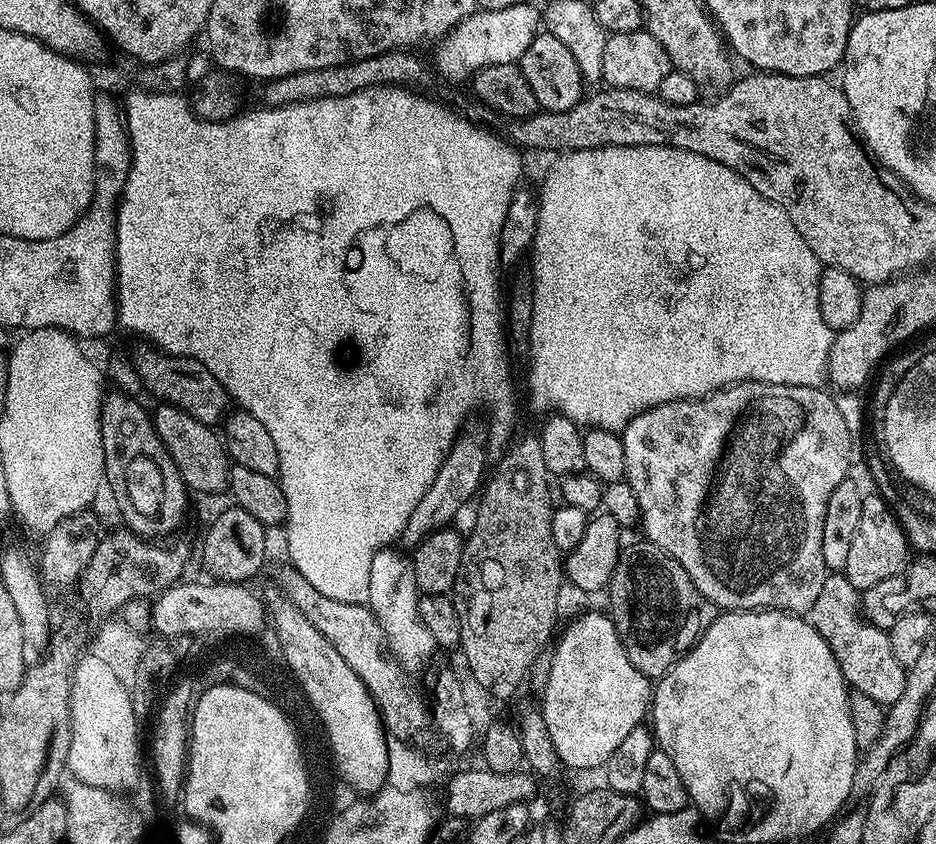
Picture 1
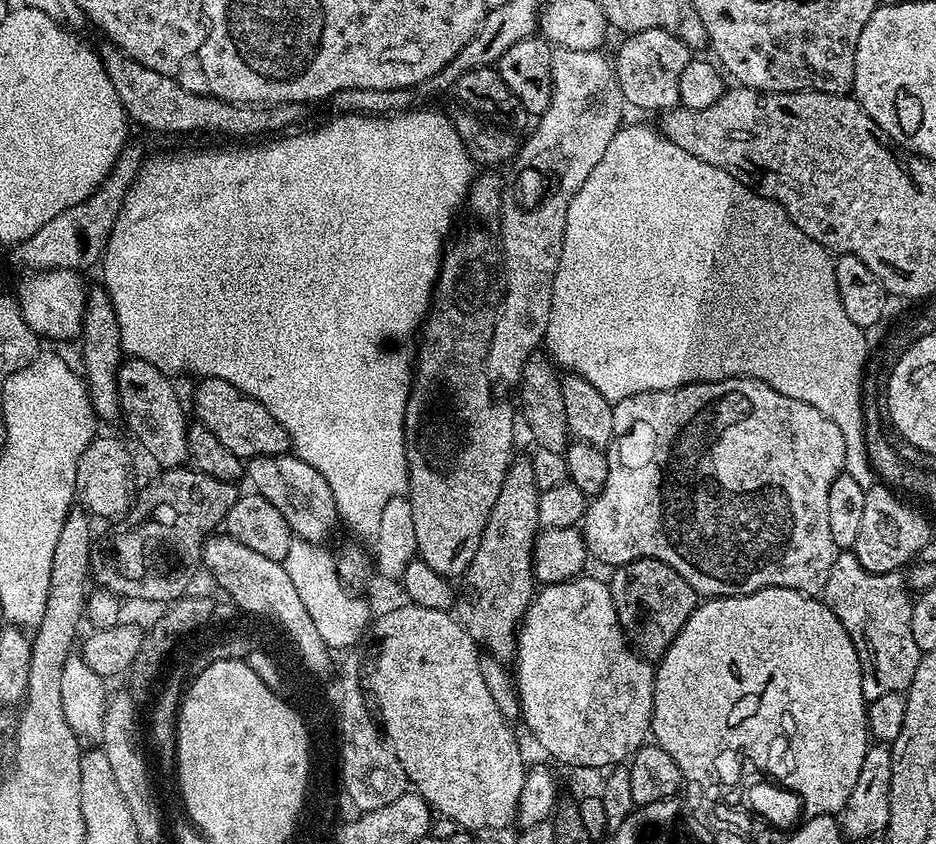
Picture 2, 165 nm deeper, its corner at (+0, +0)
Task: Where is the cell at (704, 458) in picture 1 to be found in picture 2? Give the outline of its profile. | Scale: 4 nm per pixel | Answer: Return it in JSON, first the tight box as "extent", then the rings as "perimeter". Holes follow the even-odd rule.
{"extent":[582,376,846,598],"perimeter":[[[733,376],[731,380],[715,380],[709,384],[683,384],[681,388],[634,394],[630,398],[622,398],[615,401],[612,413],[614,414],[614,434],[606,449],[608,453],[606,486],[597,496],[591,497],[589,506],[584,511],[582,521],[584,541],[588,547],[588,555],[593,561],[601,560],[604,564],[619,566],[634,562],[638,558],[654,558],[658,562],[666,562],[666,566],[678,570],[678,574],[682,574],[682,578],[686,578],[686,582],[690,582],[692,589],[704,598],[745,596],[746,594],[754,594],[763,588],[789,588],[795,592],[805,592],[807,596],[815,597],[819,597],[823,593],[826,586],[826,578],[830,578],[830,566],[834,566],[834,558],[838,554],[834,538],[830,535],[830,482],[834,482],[834,478],[838,478],[840,473],[844,471],[844,459],[846,458],[846,442],[843,441],[842,433],[838,430],[838,426],[834,426],[834,422],[830,422],[830,418],[826,418],[824,414],[814,410],[814,406],[810,406],[806,402],[798,402],[798,398],[786,398],[786,394],[778,394],[778,390],[774,390],[766,382],[751,380],[748,376]]]}

